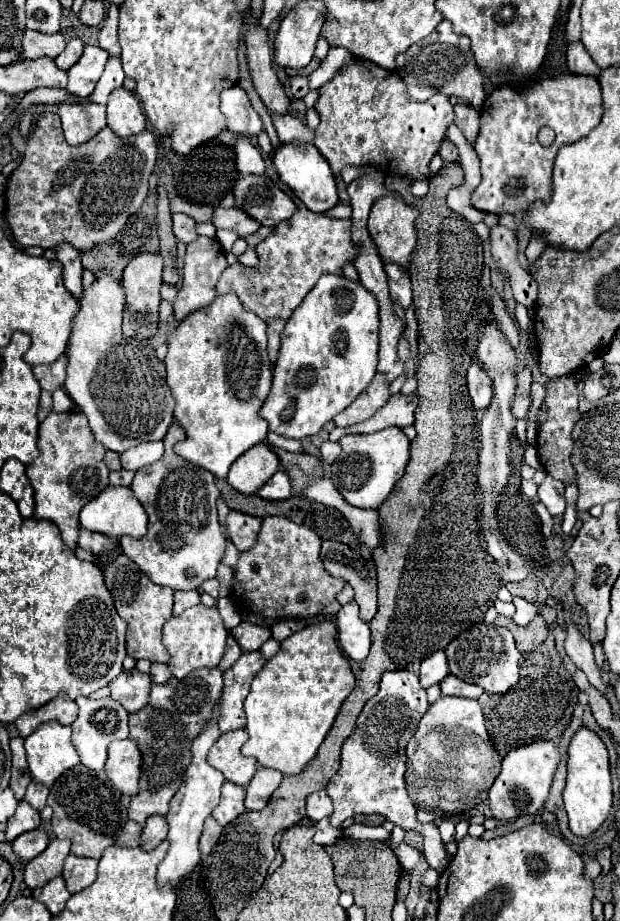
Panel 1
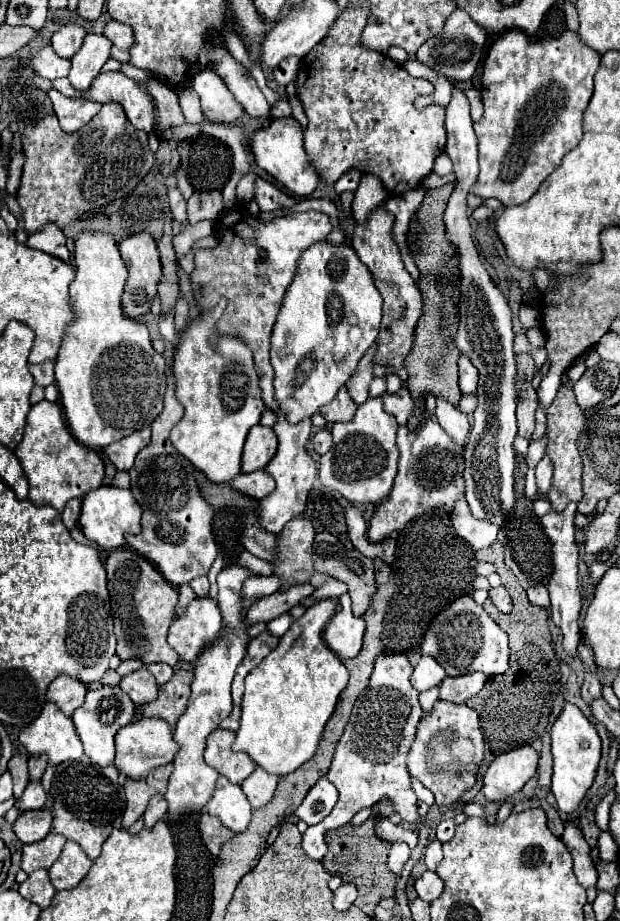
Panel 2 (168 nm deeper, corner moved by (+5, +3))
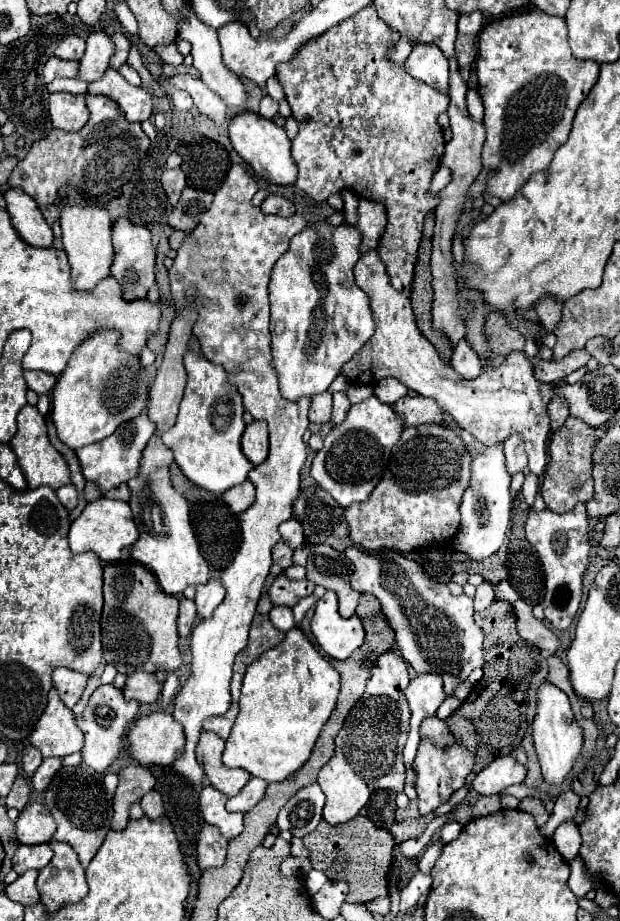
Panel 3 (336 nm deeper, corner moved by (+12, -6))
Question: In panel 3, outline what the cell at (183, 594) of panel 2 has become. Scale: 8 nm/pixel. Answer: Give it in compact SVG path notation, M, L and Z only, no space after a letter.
M180 600L180 612L178 612L178 636L186 638L190 636L194 624L196 624L196 606L194 600Z

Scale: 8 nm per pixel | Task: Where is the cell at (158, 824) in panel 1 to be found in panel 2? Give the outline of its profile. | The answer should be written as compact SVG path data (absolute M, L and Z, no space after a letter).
M155 795L151 797L149 805L147 805L147 811L143 815L145 819L145 827L153 827L159 819L163 819L167 815L167 801L163 795Z

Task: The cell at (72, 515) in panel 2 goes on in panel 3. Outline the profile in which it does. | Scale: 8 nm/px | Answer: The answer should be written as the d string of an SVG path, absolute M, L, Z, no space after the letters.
M72 484L72 486L62 486L60 490L56 490L56 496L58 496L60 504L62 504L68 512L70 512L70 510L74 510L74 508L76 508L76 504L78 504L74 484Z

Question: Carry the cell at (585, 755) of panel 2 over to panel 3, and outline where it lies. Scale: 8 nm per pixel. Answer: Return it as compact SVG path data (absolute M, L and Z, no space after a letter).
M544 682L538 690L538 710L536 710L532 728L534 728L534 734L532 734L534 746L540 758L540 766L542 766L542 776L552 788L562 788L568 776L572 774L572 768L582 752L584 732L574 720L568 696L550 682Z

